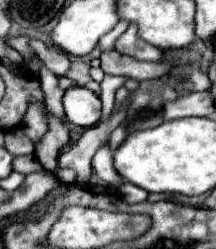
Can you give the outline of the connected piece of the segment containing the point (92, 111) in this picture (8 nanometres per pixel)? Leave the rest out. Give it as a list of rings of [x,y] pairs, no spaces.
[[[70,87],[66,89],[64,97],[64,113],[72,125],[78,127],[94,127],[102,117],[102,101],[96,93],[86,87]]]

